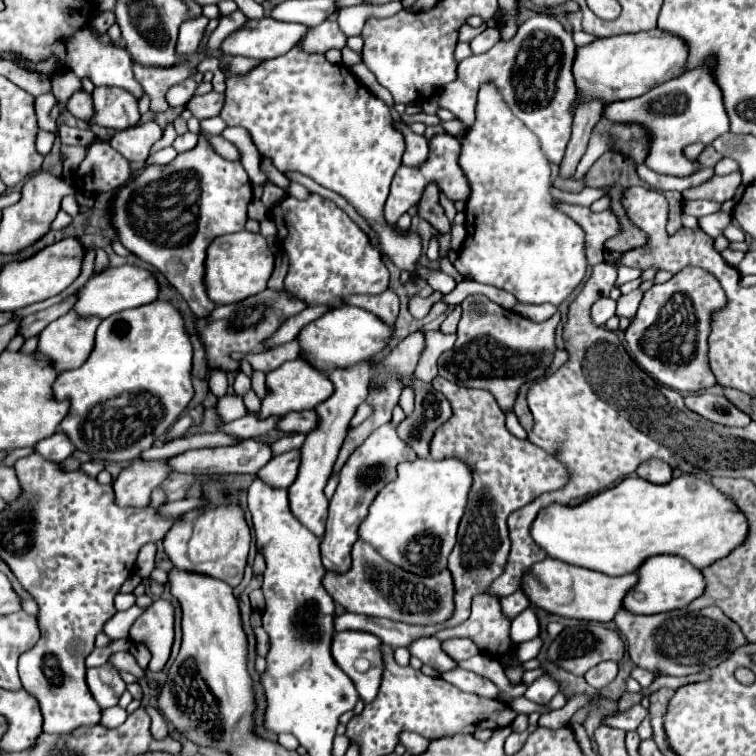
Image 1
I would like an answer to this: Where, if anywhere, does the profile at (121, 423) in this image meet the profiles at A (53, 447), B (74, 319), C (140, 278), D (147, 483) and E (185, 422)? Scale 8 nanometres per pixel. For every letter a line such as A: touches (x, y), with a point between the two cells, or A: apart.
A: touches (68, 439)
B: touches (89, 354)
C: touches (129, 308)
D: touches (132, 460)
E: touches (173, 423)

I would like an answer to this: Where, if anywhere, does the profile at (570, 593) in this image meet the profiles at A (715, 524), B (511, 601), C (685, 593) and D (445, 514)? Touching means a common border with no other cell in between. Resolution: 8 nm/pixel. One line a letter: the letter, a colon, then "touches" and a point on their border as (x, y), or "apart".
A: touches (589, 568)
B: touches (526, 596)
C: touches (631, 589)
D: apart

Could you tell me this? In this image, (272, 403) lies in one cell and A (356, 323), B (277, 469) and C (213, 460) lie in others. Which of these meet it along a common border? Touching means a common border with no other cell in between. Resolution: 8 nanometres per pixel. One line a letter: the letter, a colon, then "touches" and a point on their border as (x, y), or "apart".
A: touches (312, 365)
B: apart
C: apart

